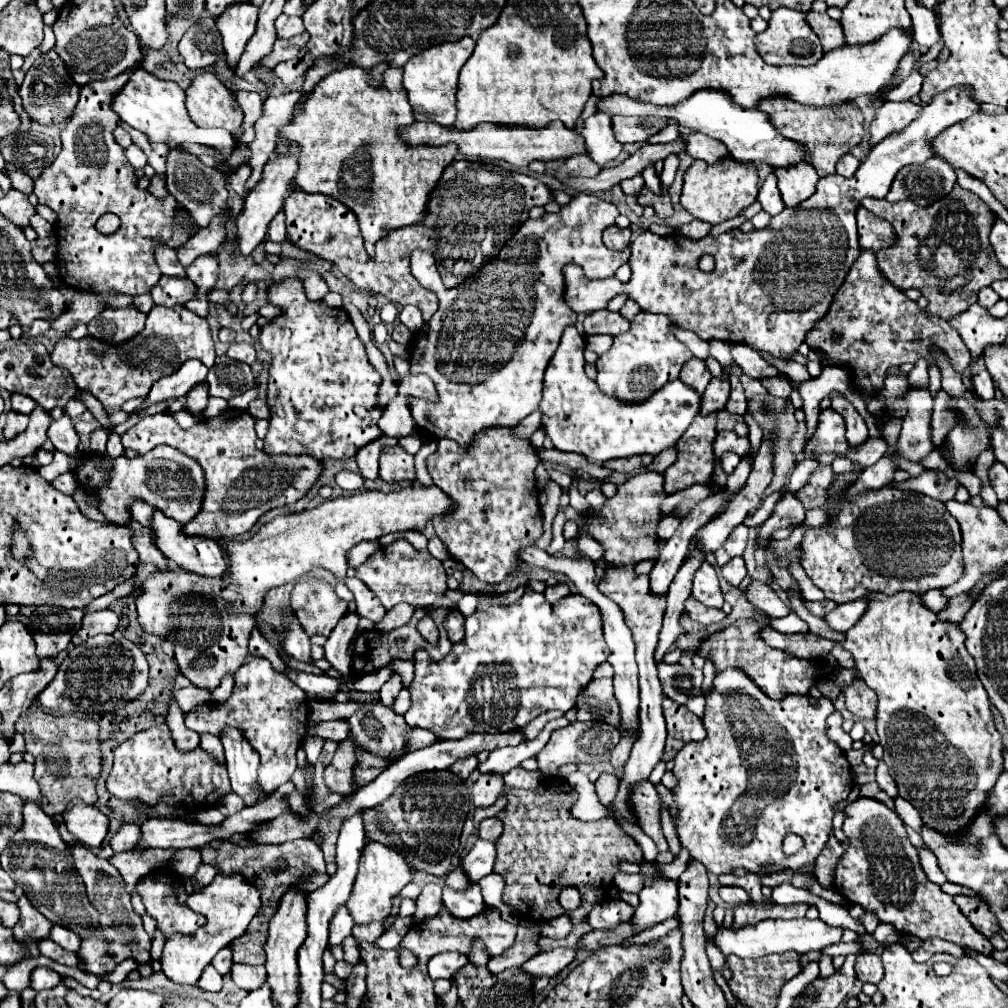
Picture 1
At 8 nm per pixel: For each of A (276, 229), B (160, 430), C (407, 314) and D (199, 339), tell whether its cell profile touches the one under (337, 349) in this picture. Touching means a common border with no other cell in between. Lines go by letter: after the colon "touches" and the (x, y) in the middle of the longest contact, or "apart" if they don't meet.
A: apart
B: touches (279, 455)
C: apart
D: apart

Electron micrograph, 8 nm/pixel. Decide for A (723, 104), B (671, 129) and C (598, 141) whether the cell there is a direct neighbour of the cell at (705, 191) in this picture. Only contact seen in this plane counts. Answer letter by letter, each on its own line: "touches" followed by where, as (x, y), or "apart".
A: touches (741, 162)
B: apart
C: apart

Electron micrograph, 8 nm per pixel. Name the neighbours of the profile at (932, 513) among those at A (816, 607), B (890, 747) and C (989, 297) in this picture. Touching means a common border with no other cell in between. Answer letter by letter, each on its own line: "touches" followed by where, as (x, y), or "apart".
A: touches (832, 601)
B: touches (895, 593)
C: apart

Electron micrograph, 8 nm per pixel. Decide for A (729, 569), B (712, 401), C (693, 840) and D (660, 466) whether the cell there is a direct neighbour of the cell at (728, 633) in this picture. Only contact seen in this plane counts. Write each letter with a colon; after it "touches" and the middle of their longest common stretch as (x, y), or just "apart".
A: apart
B: apart
C: touches (757, 685)
D: apart

